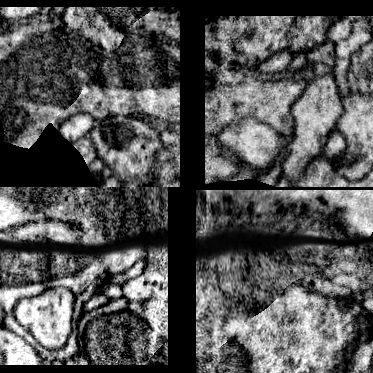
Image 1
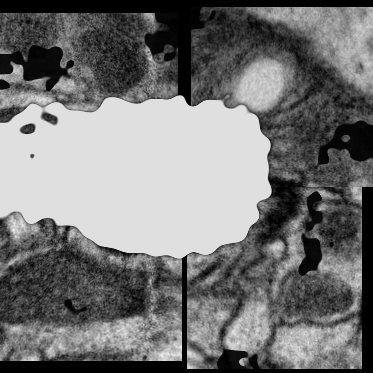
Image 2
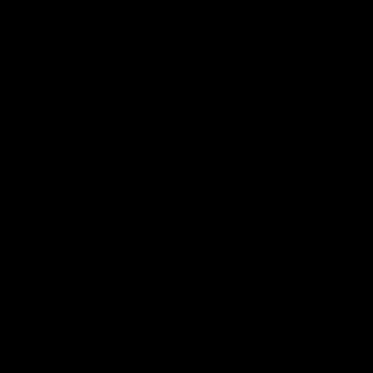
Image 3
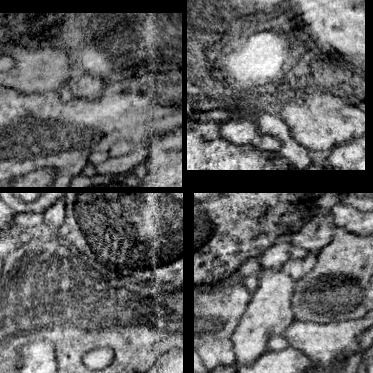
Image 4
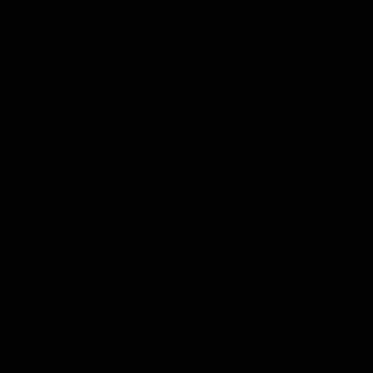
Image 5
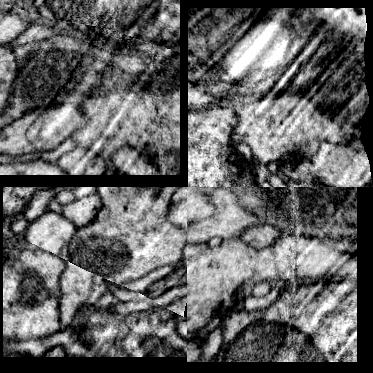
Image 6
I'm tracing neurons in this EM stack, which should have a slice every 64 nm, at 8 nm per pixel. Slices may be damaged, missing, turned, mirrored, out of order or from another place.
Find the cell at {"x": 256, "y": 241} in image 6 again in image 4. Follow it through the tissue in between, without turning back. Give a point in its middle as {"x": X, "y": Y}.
{"x": 90, "y": 88}

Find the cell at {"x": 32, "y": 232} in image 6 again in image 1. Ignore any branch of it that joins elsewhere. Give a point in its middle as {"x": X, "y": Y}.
{"x": 314, "y": 113}

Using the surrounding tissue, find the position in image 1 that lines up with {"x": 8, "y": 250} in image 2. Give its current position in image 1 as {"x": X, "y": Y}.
{"x": 4, "y": 23}

